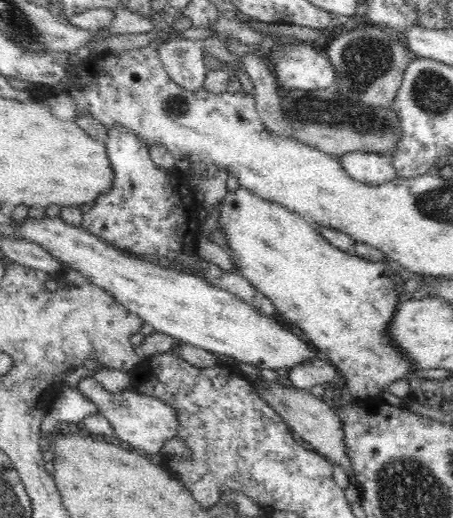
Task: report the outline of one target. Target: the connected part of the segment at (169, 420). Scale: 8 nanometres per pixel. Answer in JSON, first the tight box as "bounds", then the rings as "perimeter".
{"bounds":[77,376,178,456],"perimeter":[[[93,376],[81,378],[78,383],[77,389],[100,409],[100,414],[111,423],[115,436],[122,440],[123,446],[128,449],[143,450],[148,456],[159,454],[163,445],[178,435],[176,409],[166,405],[165,401],[129,390],[110,393]]]}

